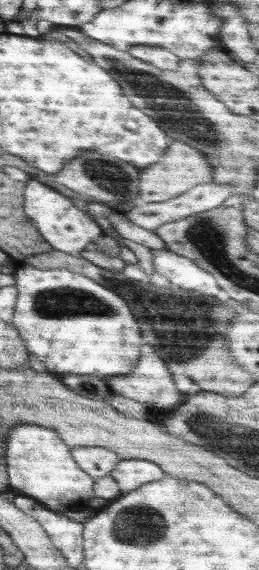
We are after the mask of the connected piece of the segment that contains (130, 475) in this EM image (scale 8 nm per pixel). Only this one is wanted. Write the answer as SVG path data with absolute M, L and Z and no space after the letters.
M121 459L109 473L122 492L129 492L144 483L161 480L166 476L159 465L147 459Z

